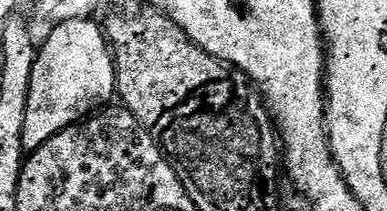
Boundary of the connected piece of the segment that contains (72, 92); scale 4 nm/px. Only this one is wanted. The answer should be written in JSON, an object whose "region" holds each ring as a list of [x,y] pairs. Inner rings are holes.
{"region":[[[92,18],[62,19],[56,24],[57,28],[46,37],[45,44],[40,44],[35,69],[31,69],[31,93],[27,93],[27,121],[23,121],[23,145],[26,152],[39,150],[63,129],[92,116],[108,104],[105,102],[109,98],[117,95],[117,62],[113,60],[113,48],[105,37],[102,24],[93,22]]]}

